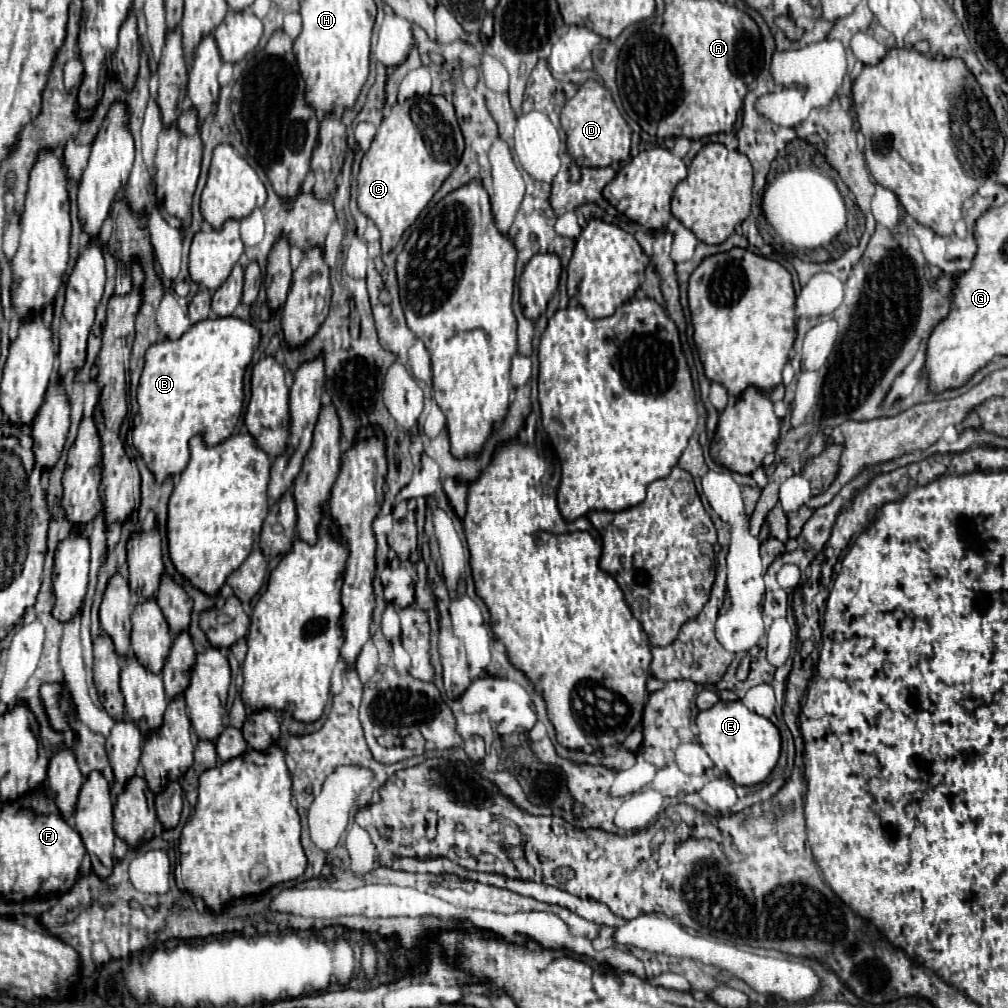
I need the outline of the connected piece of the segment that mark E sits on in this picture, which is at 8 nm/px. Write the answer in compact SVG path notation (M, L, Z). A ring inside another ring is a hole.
M720 700L712 708L702 710L696 716L696 726L702 748L708 752L712 762L734 780L734 784L754 786L764 782L780 758L778 728L768 718L750 712L740 700L736 702Z

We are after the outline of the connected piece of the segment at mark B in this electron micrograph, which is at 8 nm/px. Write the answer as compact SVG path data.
M226 316L226 318L202 320L194 324L178 340L164 340L150 346L150 350L146 352L146 364L140 376L138 396L136 396L140 424L128 432L128 438L132 438L134 448L140 452L142 460L146 462L148 470L154 474L156 482L162 484L166 478L176 476L186 468L190 458L188 440L192 436L200 434L206 446L216 446L232 436L244 400L244 392L242 392L244 370L250 364L258 342L260 342L260 332L256 328L252 328L248 322L240 318Z

